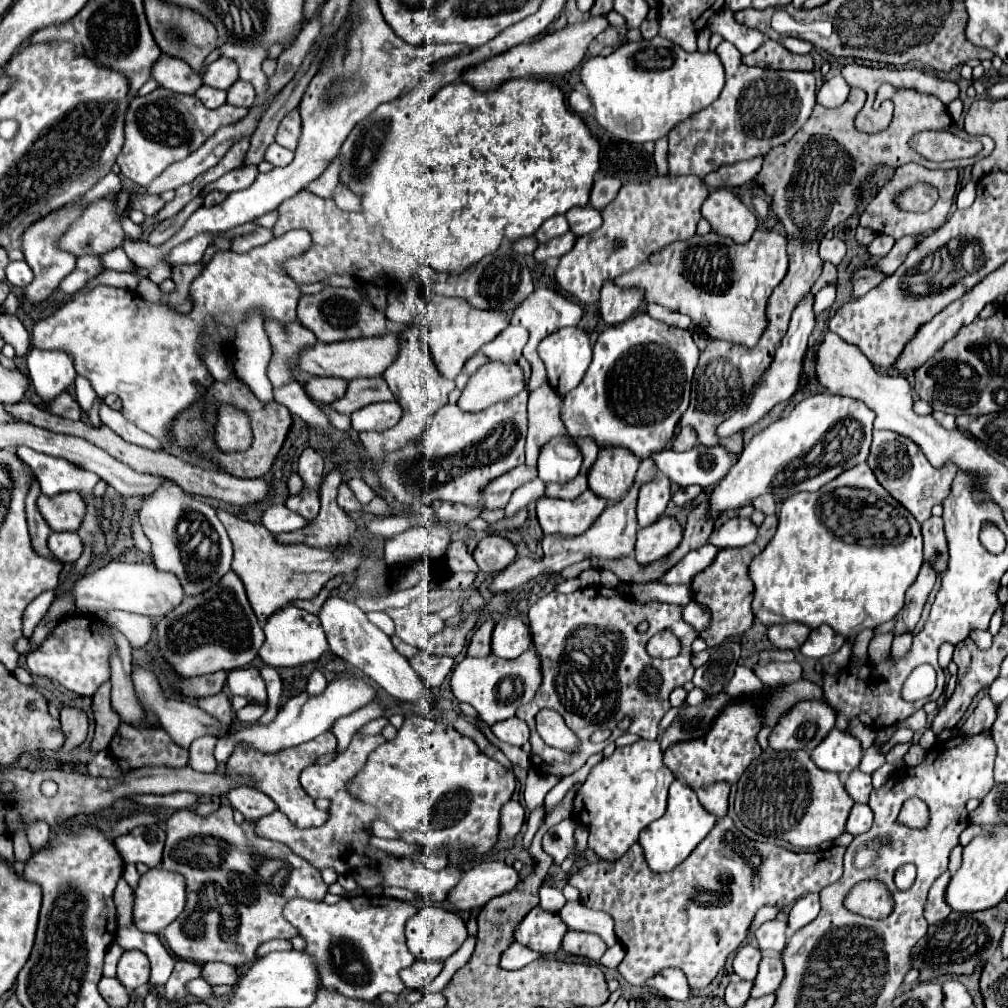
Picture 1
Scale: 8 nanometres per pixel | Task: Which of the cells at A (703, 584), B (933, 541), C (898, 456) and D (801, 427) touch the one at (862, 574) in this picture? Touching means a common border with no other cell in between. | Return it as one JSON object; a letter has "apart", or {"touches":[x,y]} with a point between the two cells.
{"A":{"touches":[752,561]},"B":{"touches":[922,542]},"C":{"touches":[891,494]},"D":{"touches":[825,484]}}

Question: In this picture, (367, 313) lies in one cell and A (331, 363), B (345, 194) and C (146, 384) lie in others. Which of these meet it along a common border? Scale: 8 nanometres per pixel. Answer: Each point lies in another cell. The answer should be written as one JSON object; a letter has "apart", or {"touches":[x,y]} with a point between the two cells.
{"A":{"touches":[352,338]},"B":"apart","C":{"touches":[296,306]}}

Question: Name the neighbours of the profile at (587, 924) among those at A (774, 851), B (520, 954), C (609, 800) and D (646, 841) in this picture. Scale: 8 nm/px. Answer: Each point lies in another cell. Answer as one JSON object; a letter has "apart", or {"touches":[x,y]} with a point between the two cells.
{"A":{"touches":[604,912]},"B":"apart","C":"apart","D":"apart"}

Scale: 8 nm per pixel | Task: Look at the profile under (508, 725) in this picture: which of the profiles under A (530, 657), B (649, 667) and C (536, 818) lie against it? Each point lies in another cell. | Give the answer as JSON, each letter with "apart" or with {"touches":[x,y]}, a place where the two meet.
{"A":{"touches":[502,720]},"B":{"touches":[526,724]},"C":"apart"}

